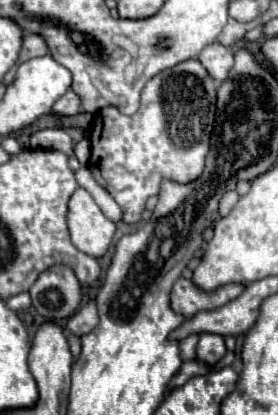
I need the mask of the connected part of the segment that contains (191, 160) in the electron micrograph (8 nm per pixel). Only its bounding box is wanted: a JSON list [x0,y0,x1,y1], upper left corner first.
[89,59,217,223]

